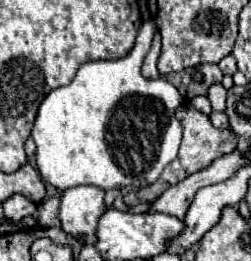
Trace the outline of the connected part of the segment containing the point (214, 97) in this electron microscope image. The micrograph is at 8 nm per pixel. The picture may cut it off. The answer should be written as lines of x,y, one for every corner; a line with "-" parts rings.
222,84
210,88
208,100
210,100
214,112
224,112
224,110
226,110
226,94
228,94
228,90
226,90

